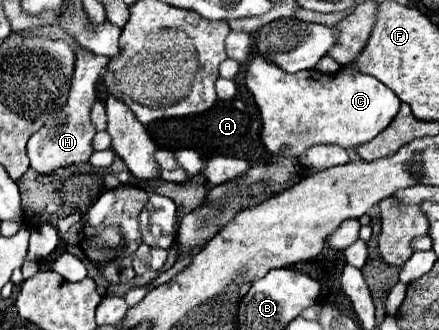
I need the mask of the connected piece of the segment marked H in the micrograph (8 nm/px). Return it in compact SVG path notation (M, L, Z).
M79 49L75 55L77 55L75 75L71 81L71 91L69 91L69 99L67 99L65 107L53 119L49 119L35 135L31 135L31 139L27 143L27 155L31 159L31 167L37 173L51 173L57 167L67 167L73 163L87 163L89 155L93 153L91 139L95 135L95 127L93 127L89 115L91 115L93 103L97 99L95 97L97 77L99 77L101 69L107 65L107 61L105 61L107 57L91 53L87 49Z

